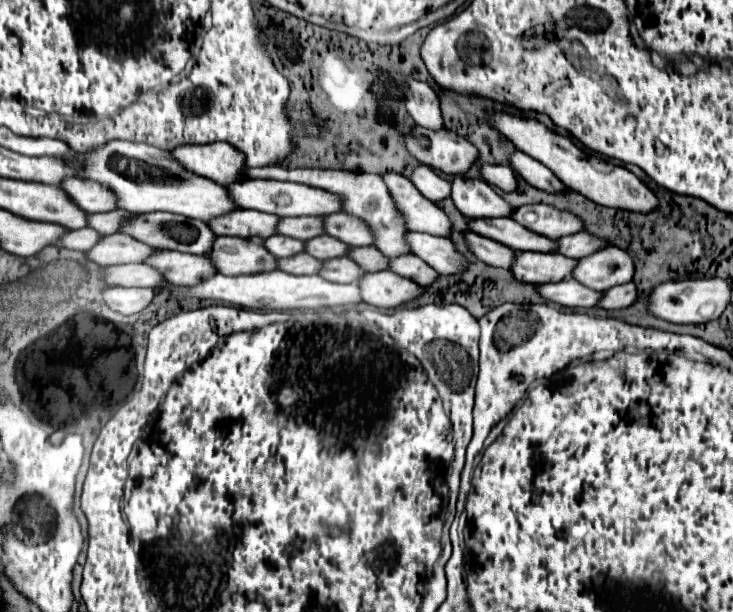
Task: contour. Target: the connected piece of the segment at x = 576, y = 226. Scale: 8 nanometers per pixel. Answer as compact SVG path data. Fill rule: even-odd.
M548 204L520 206L514 212L514 220L526 226L528 230L548 236L552 240L560 240L564 236L584 230L584 220L576 218L572 212L564 212Z

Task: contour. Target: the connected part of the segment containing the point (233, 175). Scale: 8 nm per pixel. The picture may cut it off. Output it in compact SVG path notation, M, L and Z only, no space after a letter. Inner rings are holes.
M212 142L204 146L180 146L172 150L172 156L188 170L212 178L214 182L228 186L236 180L244 180L240 172L246 172L244 156L226 142Z

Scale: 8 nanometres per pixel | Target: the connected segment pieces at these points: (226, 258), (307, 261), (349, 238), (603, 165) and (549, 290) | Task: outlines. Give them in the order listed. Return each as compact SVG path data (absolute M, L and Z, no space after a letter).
M218 236L214 242L214 250L208 256L216 264L218 272L228 276L276 270L276 256L272 256L264 248L264 242L256 236Z
M306 252L278 260L280 270L284 270L288 274L318 274L322 264L324 264L322 260L318 260Z
M336 212L324 216L326 234L346 242L348 246L370 246L372 232L368 232L368 224L364 220L356 220L356 216L348 216L346 212Z
M494 114L492 120L494 120L494 126L500 130L500 134L510 138L518 150L522 150L524 154L542 162L544 166L548 166L570 190L584 194L592 202L596 202L600 206L632 210L632 212L640 212L640 214L648 214L658 208L656 194L646 184L642 184L632 172L628 172L622 166L604 162L596 156L588 156L578 146L574 146L574 142L570 138L550 132L540 122L524 120L524 118L512 116L512 114Z
M570 278L558 284L542 284L538 286L538 292L546 300L552 300L552 302L558 302L570 308L594 308L602 300L602 294L604 294L592 288L584 288L584 284L580 284L578 280L570 280Z

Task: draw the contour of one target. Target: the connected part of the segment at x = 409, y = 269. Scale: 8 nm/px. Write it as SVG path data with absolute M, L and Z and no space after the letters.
M414 254L392 258L390 270L396 272L396 274L400 274L400 276L404 276L404 278L412 278L416 284L420 284L424 288L430 286L432 280L436 280L436 276L438 276L432 266L428 266L424 260L420 260Z

